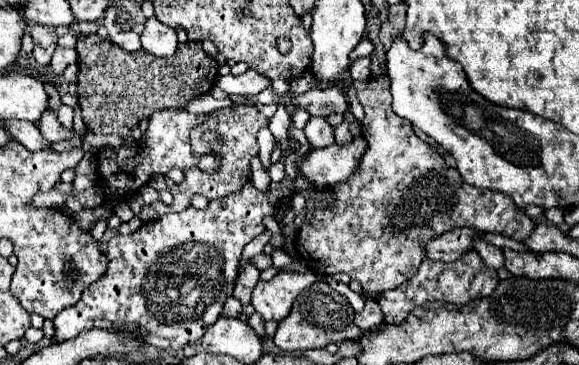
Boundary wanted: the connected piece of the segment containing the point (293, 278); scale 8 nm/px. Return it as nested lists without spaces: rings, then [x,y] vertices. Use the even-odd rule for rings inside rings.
[[[279,271],[271,281],[259,281],[259,285],[253,289],[251,305],[265,321],[281,321],[281,317],[289,315],[297,295],[315,281],[317,277],[313,273]]]

